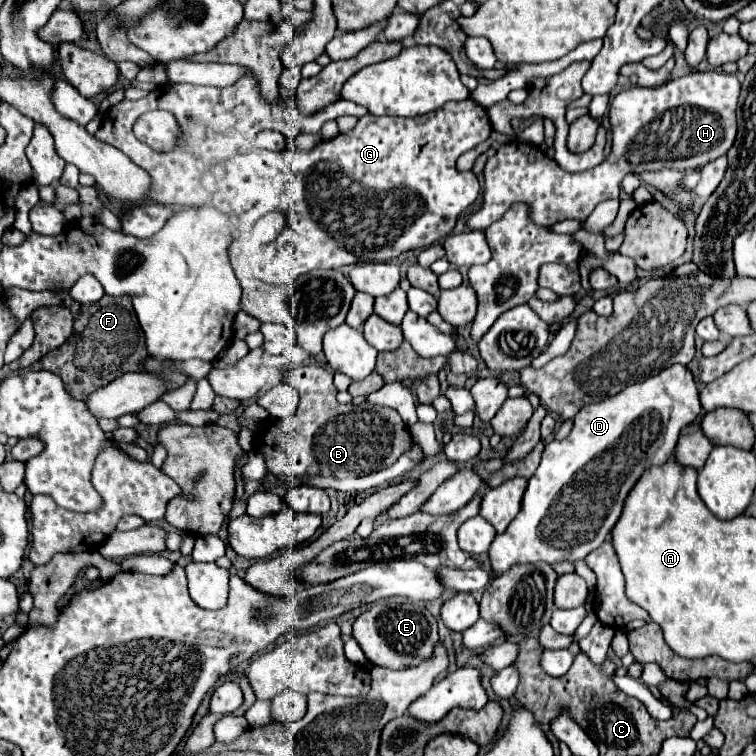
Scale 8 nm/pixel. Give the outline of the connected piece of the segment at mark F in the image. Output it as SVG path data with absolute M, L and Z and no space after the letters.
M102 296L98 302L82 306L82 316L74 322L72 340L64 342L60 348L48 352L40 362L34 362L26 370L50 370L60 374L66 390L76 400L88 400L88 396L116 376L124 372L142 372L140 362L148 356L144 334L138 324L132 296Z

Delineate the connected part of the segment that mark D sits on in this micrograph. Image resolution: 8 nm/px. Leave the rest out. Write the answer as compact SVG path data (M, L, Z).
M674 364L672 368L666 368L664 372L640 384L632 384L624 388L624 392L610 396L600 404L584 404L584 408L580 408L580 412L574 416L574 428L570 436L560 442L552 440L546 444L542 462L534 476L528 480L522 510L512 520L508 530L494 538L488 550L492 572L500 576L516 564L536 564L540 560L546 564L556 564L564 560L576 562L586 558L610 534L622 512L626 494L642 476L644 468L668 460L668 456L674 452L680 430L688 426L700 414L700 410L702 406L694 376L682 364Z

